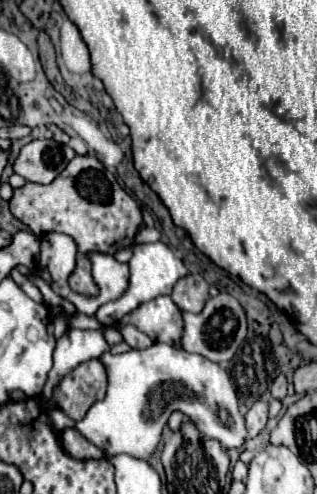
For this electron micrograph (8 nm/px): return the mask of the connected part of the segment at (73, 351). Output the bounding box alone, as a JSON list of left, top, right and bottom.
[44,329,110,409]

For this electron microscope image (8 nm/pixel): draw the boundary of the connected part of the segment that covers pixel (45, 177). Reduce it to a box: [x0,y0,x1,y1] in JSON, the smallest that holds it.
[14,139,76,185]

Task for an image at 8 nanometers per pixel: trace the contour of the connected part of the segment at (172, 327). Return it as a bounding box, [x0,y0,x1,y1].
[130,295,182,347]

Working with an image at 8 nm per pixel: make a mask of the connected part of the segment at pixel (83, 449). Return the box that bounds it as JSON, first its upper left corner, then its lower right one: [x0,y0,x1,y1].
[62,429,104,459]

